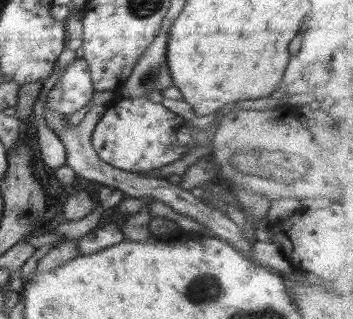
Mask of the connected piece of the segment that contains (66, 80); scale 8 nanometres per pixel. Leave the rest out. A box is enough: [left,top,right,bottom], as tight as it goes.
[46,56,94,118]

